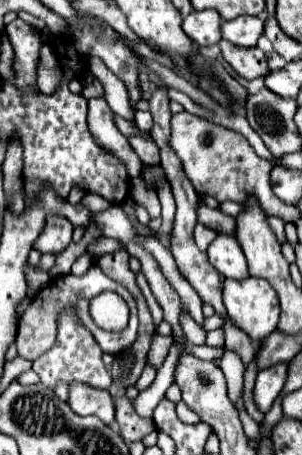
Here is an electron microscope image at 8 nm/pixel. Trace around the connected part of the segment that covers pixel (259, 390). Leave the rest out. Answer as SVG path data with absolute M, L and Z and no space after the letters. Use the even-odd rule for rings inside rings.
M276 364L272 368L266 368L256 376L252 398L260 412L268 412L272 408L272 402L280 394L284 382L286 382L286 364Z

